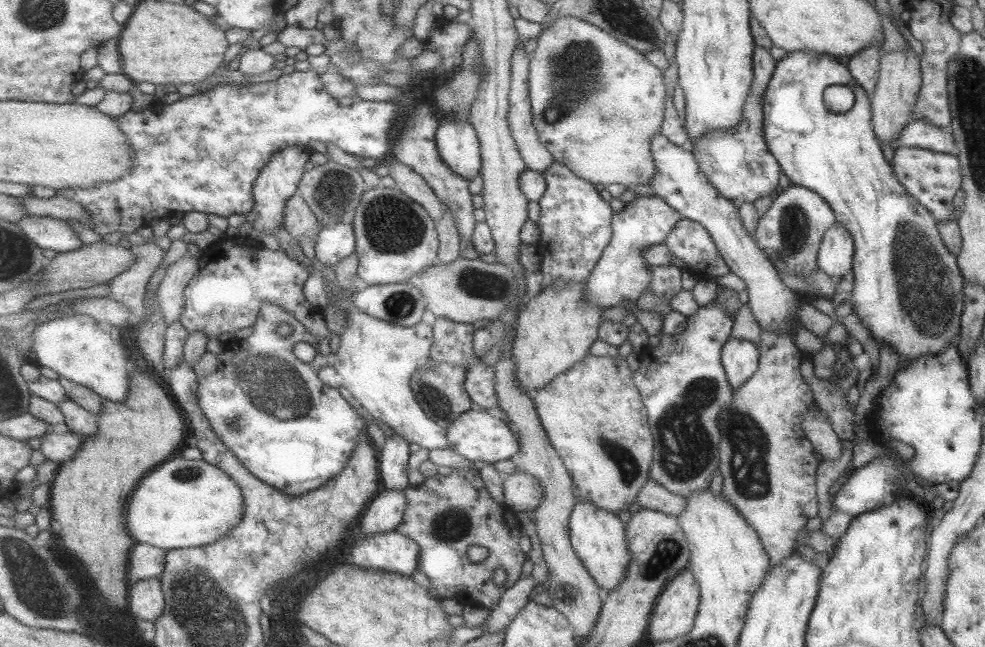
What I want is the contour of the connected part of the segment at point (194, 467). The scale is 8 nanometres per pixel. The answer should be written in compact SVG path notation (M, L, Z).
M172 457L141 482L129 506L128 530L138 542L169 552L209 546L222 541L244 521L246 505L243 486L228 471L204 458Z

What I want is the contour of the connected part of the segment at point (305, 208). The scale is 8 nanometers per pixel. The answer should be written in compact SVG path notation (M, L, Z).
M300 192L289 200L285 226L298 240L317 240L323 229L320 223L311 203Z

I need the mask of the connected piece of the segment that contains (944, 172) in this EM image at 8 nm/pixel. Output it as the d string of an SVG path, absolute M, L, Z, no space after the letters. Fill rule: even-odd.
M901 146L889 153L890 166L896 180L920 204L923 204L937 221L948 221L954 214L954 196L962 186L959 158L954 154L937 153L917 146Z

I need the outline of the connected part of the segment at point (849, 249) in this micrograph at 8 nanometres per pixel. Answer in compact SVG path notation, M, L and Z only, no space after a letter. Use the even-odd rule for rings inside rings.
M835 221L821 240L817 256L819 269L835 279L843 277L852 268L854 251L850 231L841 222Z

